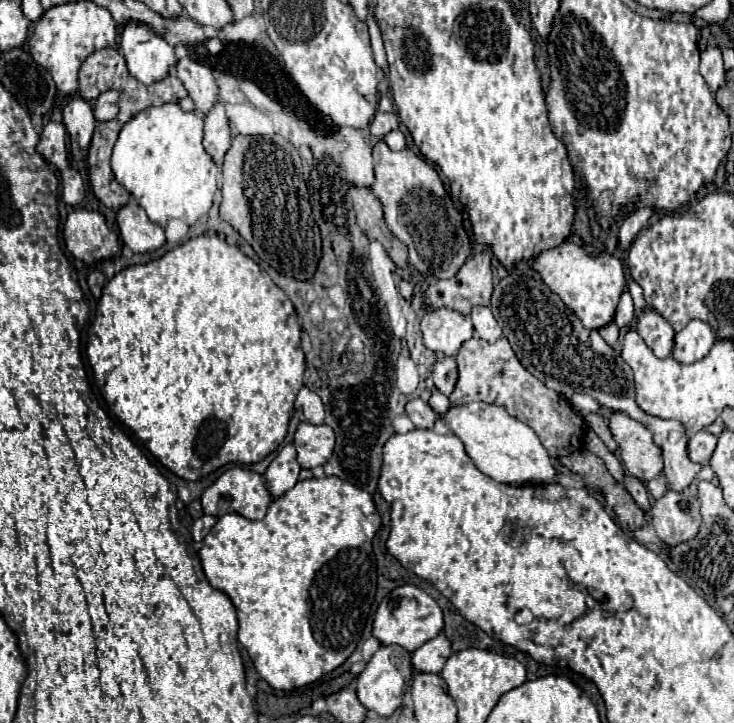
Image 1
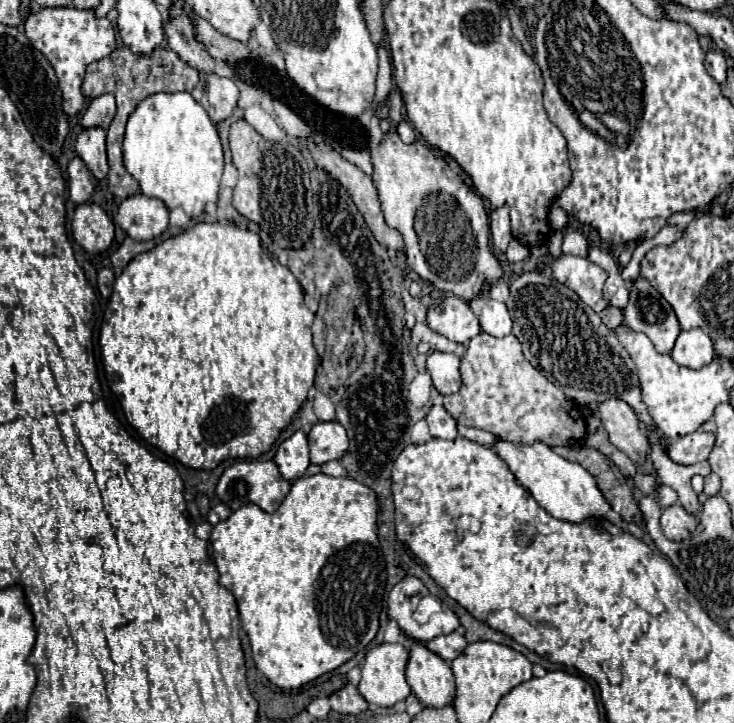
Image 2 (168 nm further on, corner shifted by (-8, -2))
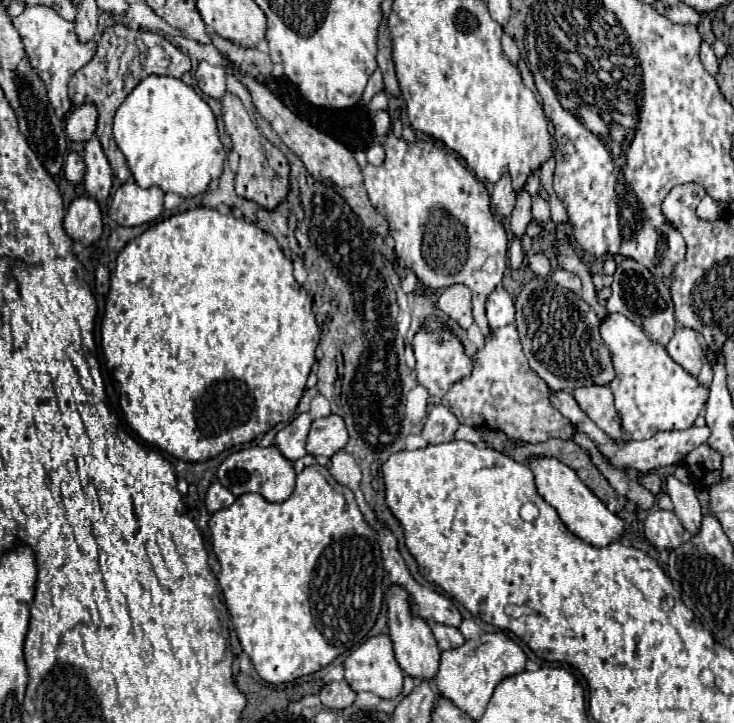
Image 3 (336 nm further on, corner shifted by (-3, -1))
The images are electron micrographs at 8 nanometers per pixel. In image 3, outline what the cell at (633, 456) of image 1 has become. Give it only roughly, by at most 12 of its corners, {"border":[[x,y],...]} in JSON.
{"border":[[577,387],[583,413],[611,439],[623,439],[609,387]]}

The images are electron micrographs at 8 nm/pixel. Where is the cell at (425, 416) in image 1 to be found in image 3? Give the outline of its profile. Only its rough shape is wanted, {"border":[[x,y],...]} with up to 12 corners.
{"border":[[435,405],[423,425],[431,443],[449,443],[459,427],[457,417]]}

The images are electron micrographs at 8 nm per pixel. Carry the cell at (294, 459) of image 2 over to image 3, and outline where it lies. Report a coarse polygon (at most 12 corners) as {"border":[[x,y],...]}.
{"border":[[301,413],[277,433],[277,447],[289,461],[305,455],[311,427]]}

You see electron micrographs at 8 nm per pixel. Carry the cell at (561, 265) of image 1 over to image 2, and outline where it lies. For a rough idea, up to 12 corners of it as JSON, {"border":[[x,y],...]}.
{"border":[[588,258],[550,260],[552,276],[596,314],[610,306],[602,294],[608,274]]}

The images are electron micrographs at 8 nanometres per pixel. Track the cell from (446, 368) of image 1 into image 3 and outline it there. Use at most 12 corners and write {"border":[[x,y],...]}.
{"border":[[437,317],[413,337],[417,383],[443,397],[471,375],[463,343]]}

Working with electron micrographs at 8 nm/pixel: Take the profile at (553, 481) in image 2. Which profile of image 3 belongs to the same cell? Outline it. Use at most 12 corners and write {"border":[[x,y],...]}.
{"border":[[531,457],[539,493],[593,547],[621,541],[625,521],[571,467]]}

